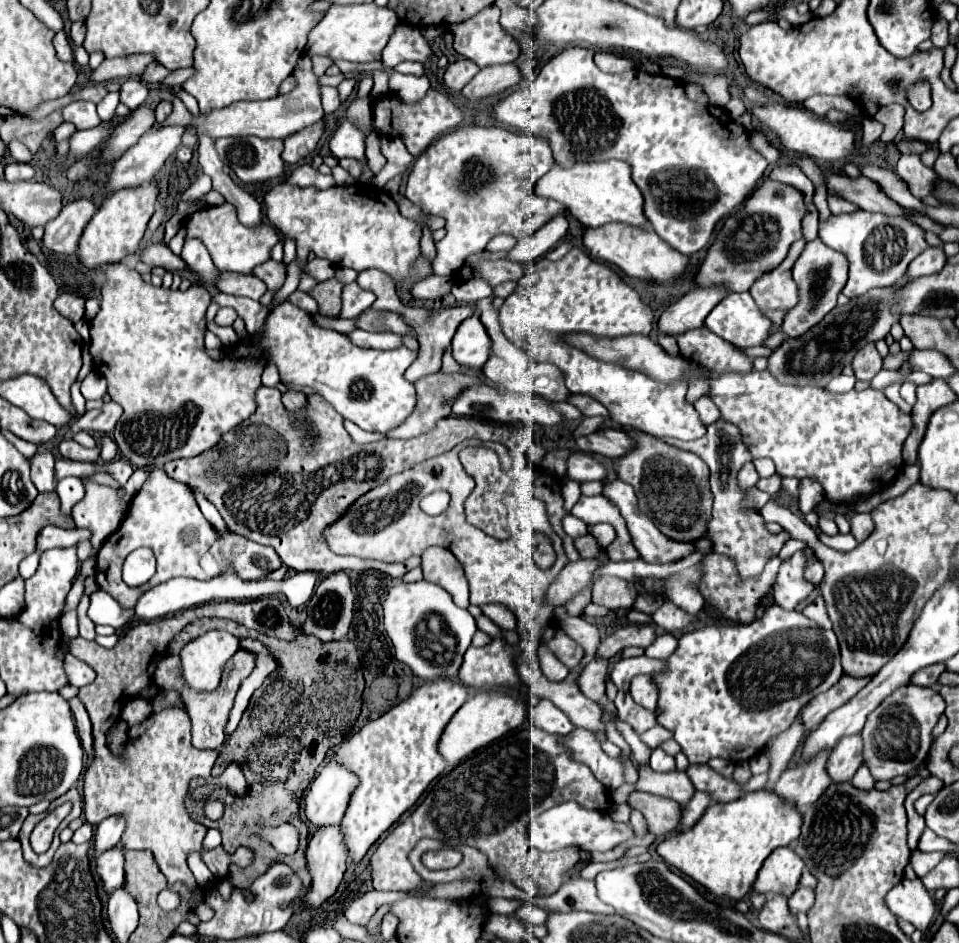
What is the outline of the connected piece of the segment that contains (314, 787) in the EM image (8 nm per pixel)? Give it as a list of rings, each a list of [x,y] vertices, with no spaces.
[[[330,760],[322,772],[316,774],[304,798],[306,820],[314,828],[340,824],[358,784],[360,780],[356,774],[350,774],[350,770],[340,762]]]

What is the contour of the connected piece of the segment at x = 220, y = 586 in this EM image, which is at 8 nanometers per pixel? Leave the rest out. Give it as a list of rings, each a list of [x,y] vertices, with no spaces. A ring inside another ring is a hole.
[[[234,572],[228,574],[220,574],[212,580],[192,580],[192,578],[172,578],[168,582],[162,582],[158,586],[152,586],[150,590],[146,590],[136,606],[134,606],[134,616],[140,620],[158,620],[164,618],[168,614],[174,614],[178,610],[186,610],[186,608],[194,608],[200,606],[204,602],[214,602],[214,600],[254,600],[254,598],[262,598],[262,596],[272,596],[278,592],[286,592],[284,590],[284,582],[288,582],[288,578],[280,580],[280,582],[272,582],[272,580],[264,580],[264,582],[246,582],[242,578],[238,578]]]

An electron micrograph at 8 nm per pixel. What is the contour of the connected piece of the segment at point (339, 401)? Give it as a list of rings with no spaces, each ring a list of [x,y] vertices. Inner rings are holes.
[[[284,300],[280,306],[276,306],[270,316],[266,318],[262,330],[254,336],[248,336],[246,340],[238,340],[232,344],[232,348],[226,352],[226,360],[232,362],[244,362],[244,360],[254,360],[262,366],[274,364],[280,374],[282,384],[292,384],[292,386],[308,386],[312,388],[318,396],[328,398],[332,408],[346,420],[354,422],[362,430],[368,432],[388,432],[396,426],[400,426],[414,410],[416,406],[416,388],[404,378],[406,368],[414,362],[416,352],[410,352],[406,346],[396,348],[396,350],[366,350],[358,348],[356,344],[350,342],[348,336],[330,330],[330,328],[320,328],[308,312],[302,308],[294,306],[292,302]]]

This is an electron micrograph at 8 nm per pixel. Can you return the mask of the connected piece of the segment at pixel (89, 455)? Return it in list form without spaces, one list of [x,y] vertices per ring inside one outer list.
[[[62,442],[60,454],[68,460],[78,460],[78,462],[94,462],[100,458],[98,448],[84,448],[78,442]]]

